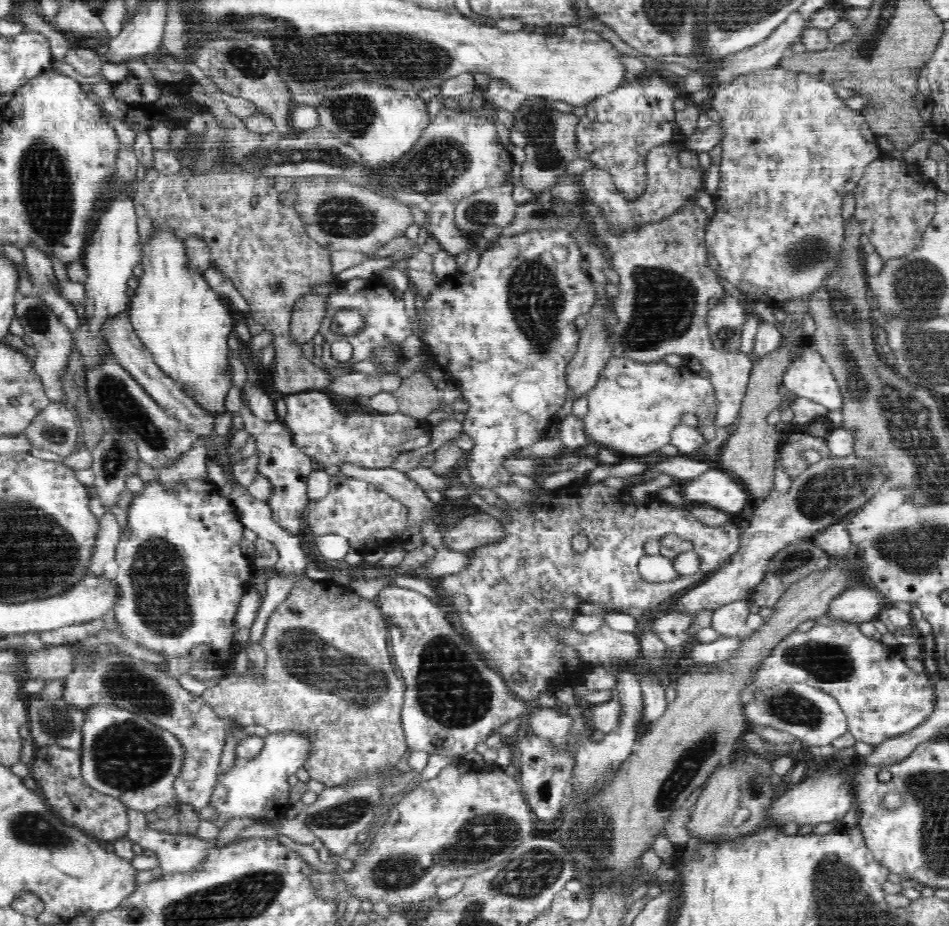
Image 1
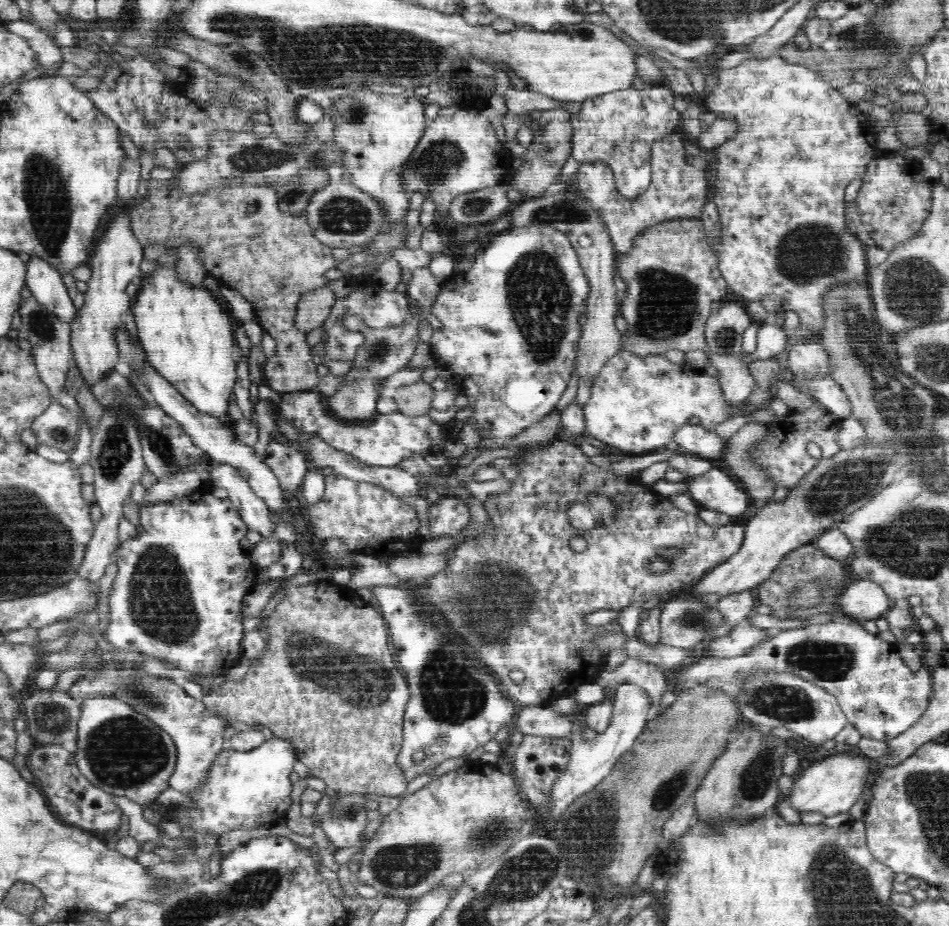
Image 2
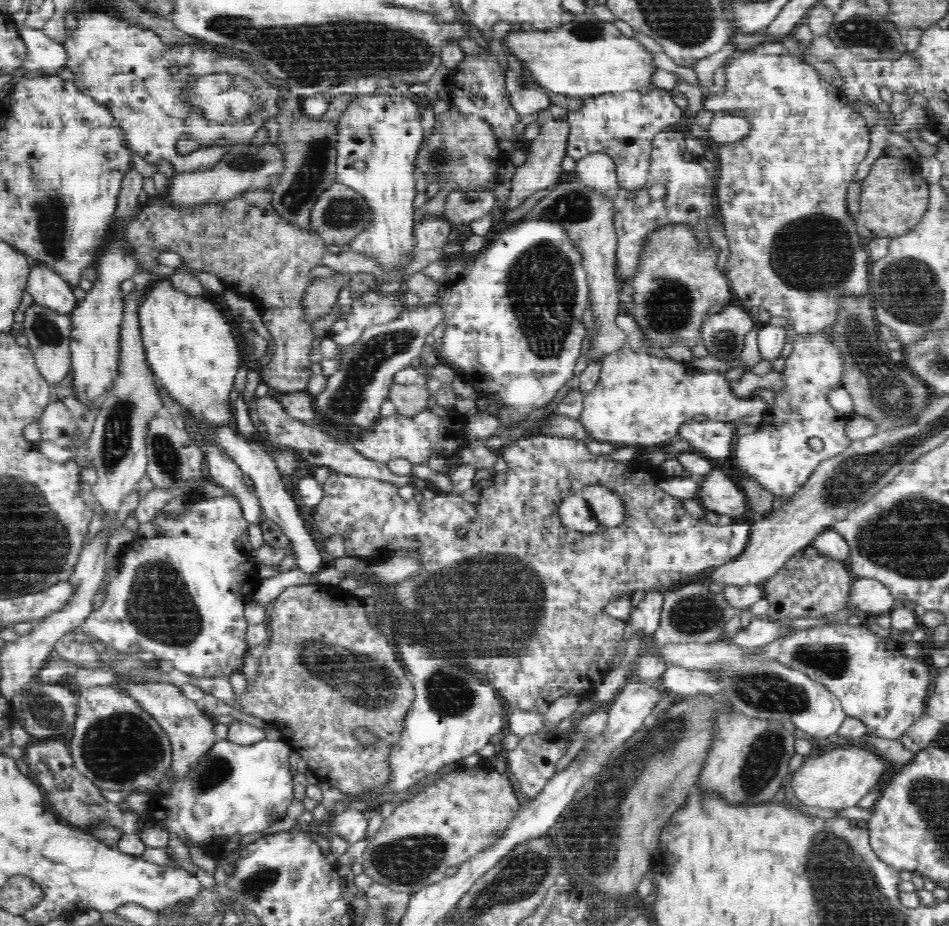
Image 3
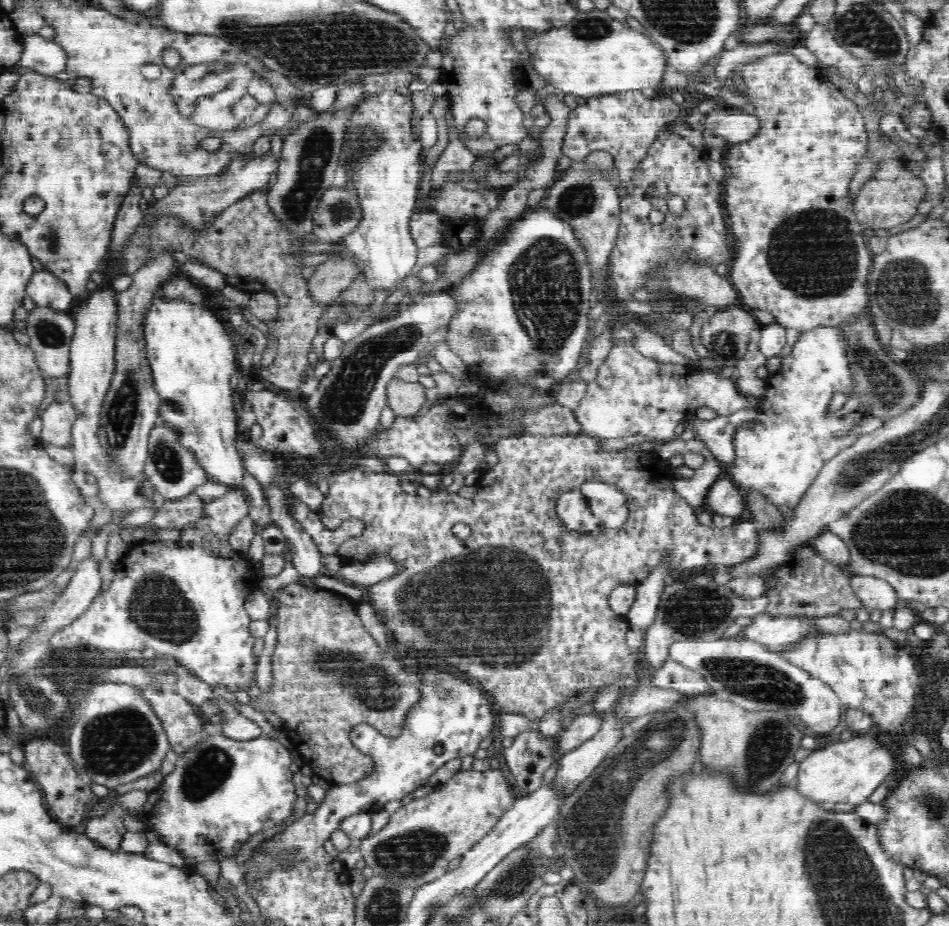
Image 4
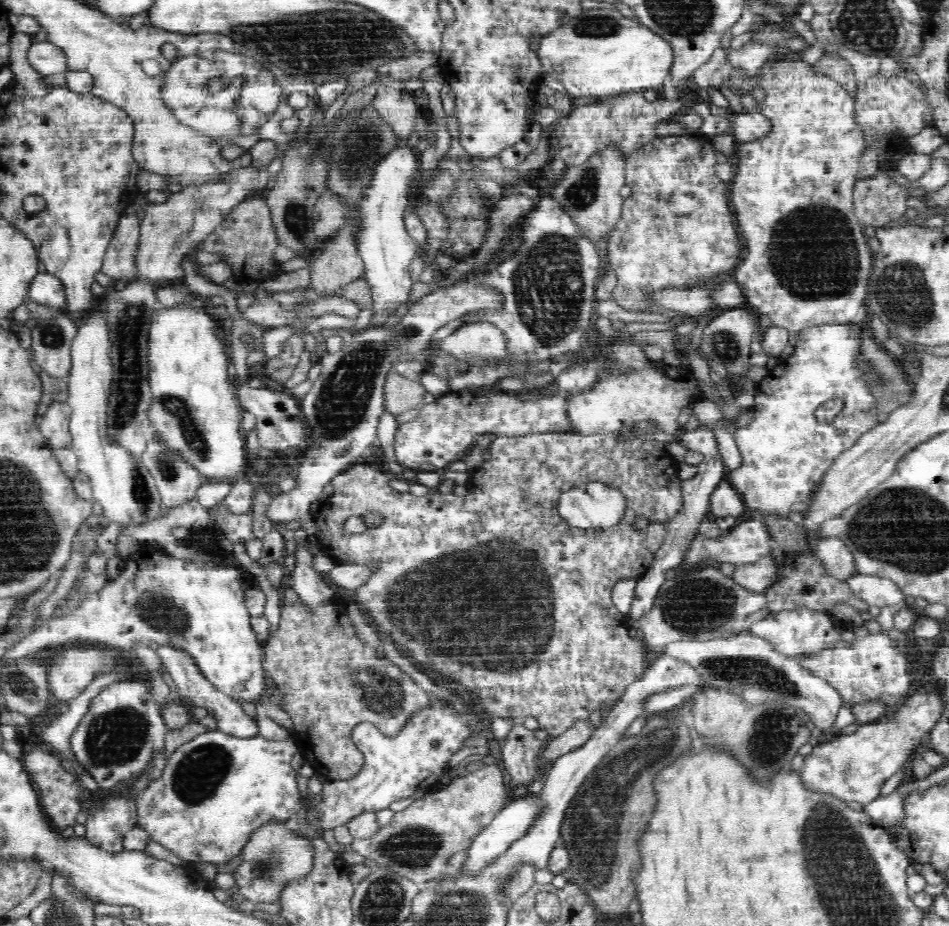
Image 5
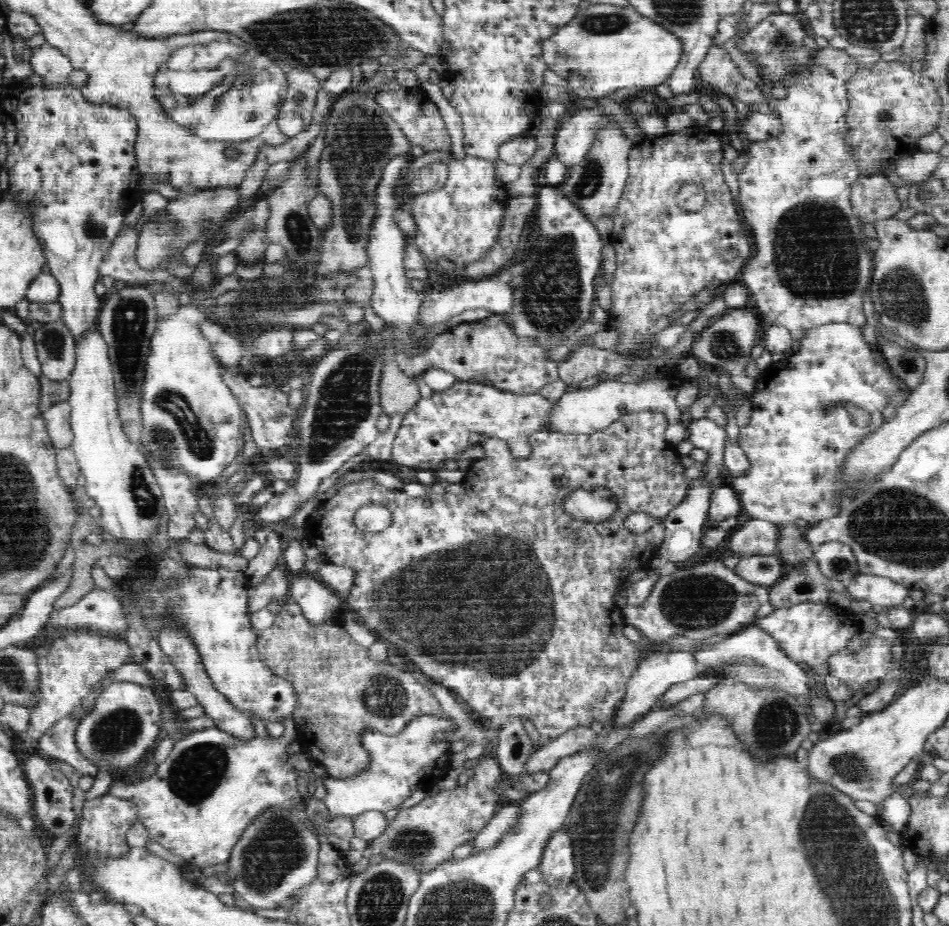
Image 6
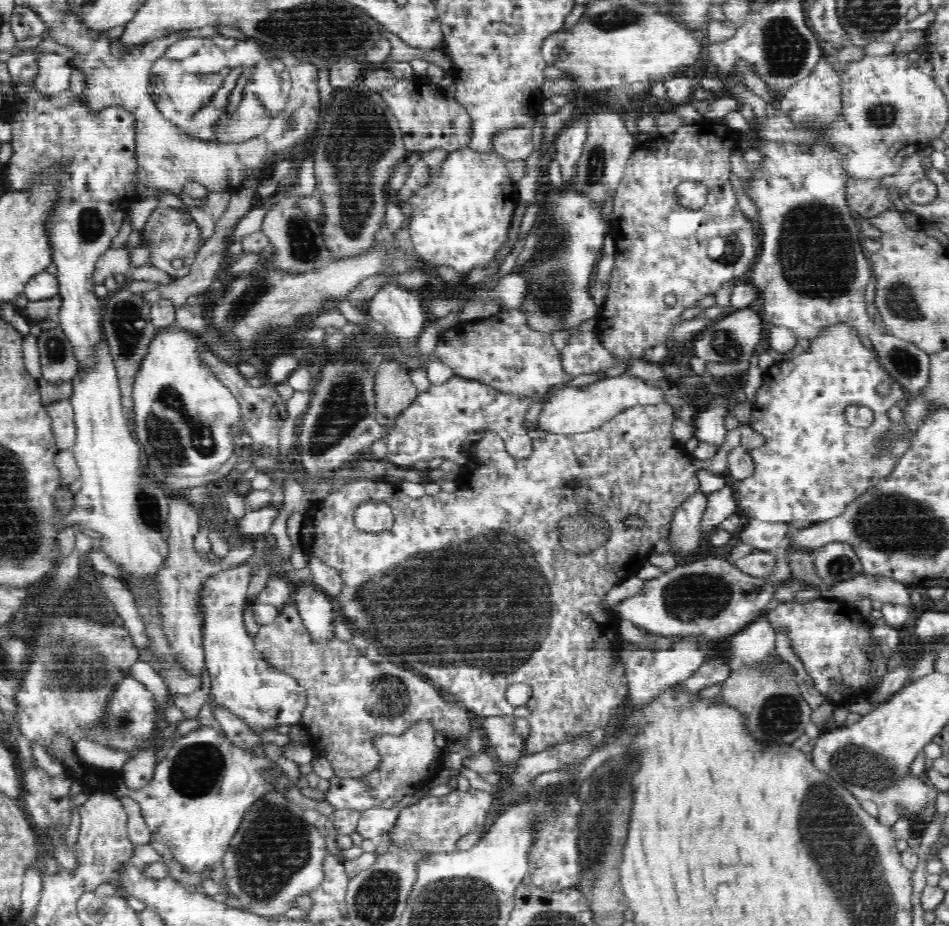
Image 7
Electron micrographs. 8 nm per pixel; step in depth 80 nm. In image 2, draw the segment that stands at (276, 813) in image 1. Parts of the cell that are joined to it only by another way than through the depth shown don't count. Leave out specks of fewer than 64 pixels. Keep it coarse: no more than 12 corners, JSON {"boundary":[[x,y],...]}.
{"boundary":[[286,738],[222,749],[198,810],[168,814],[224,834],[284,822],[298,752]]}

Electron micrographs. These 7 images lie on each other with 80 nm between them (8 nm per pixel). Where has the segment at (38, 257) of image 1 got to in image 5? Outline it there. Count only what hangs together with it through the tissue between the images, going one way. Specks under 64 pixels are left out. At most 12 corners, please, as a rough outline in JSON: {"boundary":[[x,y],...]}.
{"boundary":[[38,273],[27,297],[34,302],[63,308],[66,291],[50,273]]}

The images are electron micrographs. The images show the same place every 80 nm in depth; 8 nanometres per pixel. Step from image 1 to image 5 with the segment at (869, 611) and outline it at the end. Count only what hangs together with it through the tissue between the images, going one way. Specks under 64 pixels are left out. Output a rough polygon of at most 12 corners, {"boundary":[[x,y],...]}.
{"boundary":[[856,572],[846,581],[870,607],[882,609],[906,598],[887,578]]}

